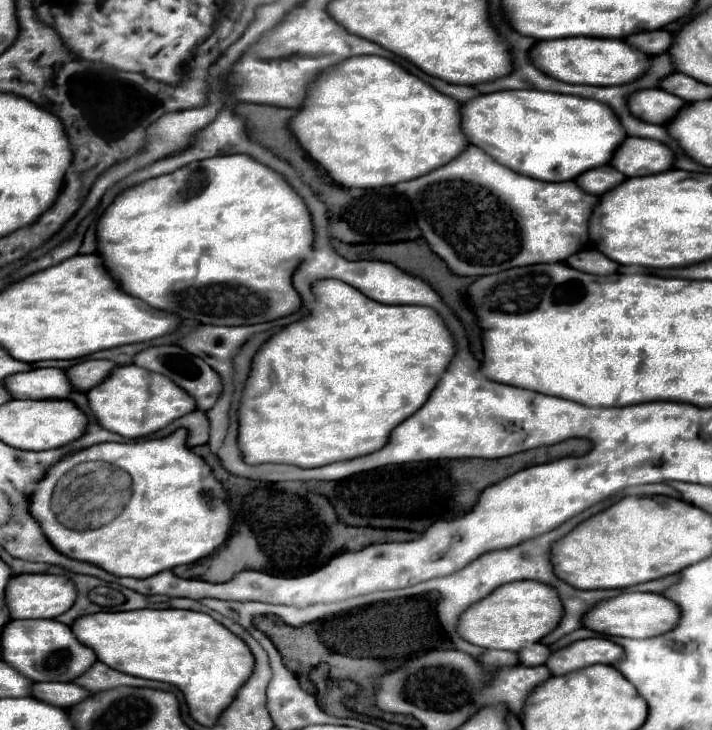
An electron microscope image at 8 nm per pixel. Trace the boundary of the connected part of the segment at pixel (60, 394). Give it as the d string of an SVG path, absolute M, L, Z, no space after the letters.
M33 369L5 379L13 399L67 399L75 389L63 369Z

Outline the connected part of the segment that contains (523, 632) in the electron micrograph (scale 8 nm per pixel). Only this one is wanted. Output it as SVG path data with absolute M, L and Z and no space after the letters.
M515 581L503 587L497 587L489 597L483 601L471 605L461 617L457 631L463 639L467 639L473 645L485 647L485 649L507 649L507 651L521 651L533 643L539 643L543 637L547 637L555 627L557 621L561 621L561 599L549 585L541 585L539 581Z

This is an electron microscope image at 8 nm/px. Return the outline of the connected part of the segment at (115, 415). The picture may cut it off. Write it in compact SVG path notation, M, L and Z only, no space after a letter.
M133 363L117 367L101 385L91 389L87 397L97 421L125 439L139 439L157 433L197 407L193 405L193 397L183 389L177 389L169 377L161 377L161 373L147 371Z

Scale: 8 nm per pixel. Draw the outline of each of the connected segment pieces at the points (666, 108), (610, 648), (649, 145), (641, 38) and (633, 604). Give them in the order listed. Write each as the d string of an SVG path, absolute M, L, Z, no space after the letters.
M645 89L629 97L631 113L655 125L667 125L677 115L677 109L681 109L681 105L685 105L681 97L673 97L663 89Z
M591 637L591 639L575 641L573 645L555 651L545 665L553 675L567 675L597 663L615 665L617 661L621 661L623 655L625 651L617 643L605 637Z
M627 137L611 165L625 173L625 177L645 177L673 169L675 155L667 145L655 139Z
M661 29L661 31L655 31L655 33L639 33L639 35L633 35L633 37L627 37L627 43L629 45L635 45L637 49L645 51L647 55L661 55L661 53L667 53L673 45L673 33Z
M623 593L613 599L601 601L585 615L587 629L593 629L605 635L613 635L613 637L615 635L617 637L637 635L637 639L649 639L649 637L667 633L669 629L677 627L677 621L679 621L677 605L659 593Z

